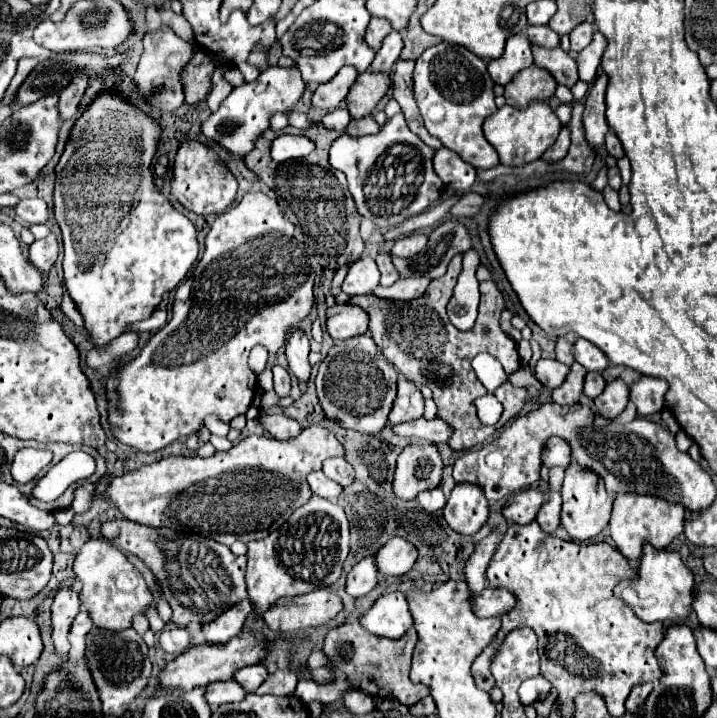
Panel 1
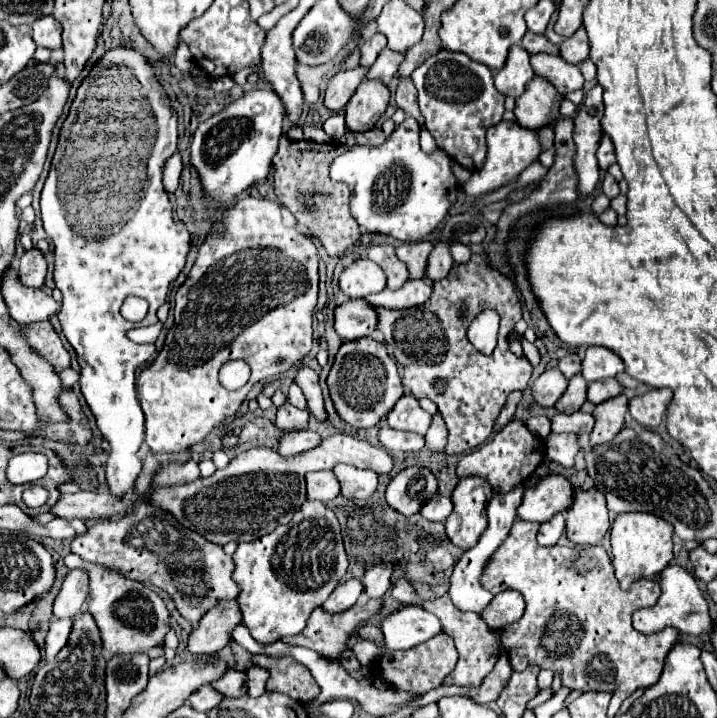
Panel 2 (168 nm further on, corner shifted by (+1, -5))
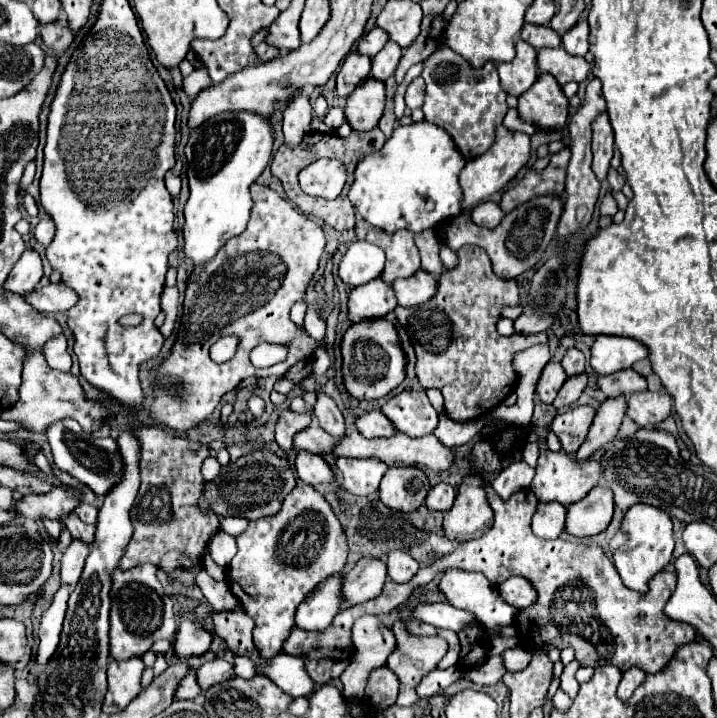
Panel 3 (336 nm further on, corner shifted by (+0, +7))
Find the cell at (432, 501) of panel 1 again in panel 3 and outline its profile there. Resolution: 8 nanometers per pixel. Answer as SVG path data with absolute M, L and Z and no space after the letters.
M442 482L442 484L436 484L436 486L428 492L428 496L426 496L426 506L428 506L430 510L446 512L446 510L452 508L454 496L456 496L456 492L454 492L454 488L452 488L450 484L444 484L444 482Z

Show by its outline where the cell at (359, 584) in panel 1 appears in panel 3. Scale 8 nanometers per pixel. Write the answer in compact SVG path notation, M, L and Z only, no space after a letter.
M342 574L330 576L324 584L318 584L296 610L296 626L304 630L324 630L340 612L340 584Z

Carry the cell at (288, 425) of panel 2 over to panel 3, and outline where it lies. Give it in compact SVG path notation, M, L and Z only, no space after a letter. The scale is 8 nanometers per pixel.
M284 410L276 422L276 442L282 450L290 450L292 448L292 438L296 432L308 428L312 422L312 414L310 412L292 412L292 410Z

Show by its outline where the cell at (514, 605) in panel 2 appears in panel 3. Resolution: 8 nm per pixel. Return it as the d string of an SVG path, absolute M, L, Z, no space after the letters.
M512 576L506 582L502 582L498 586L498 592L502 596L502 600L518 610L528 608L534 600L536 600L536 590L532 588L532 584L522 578L522 576Z

